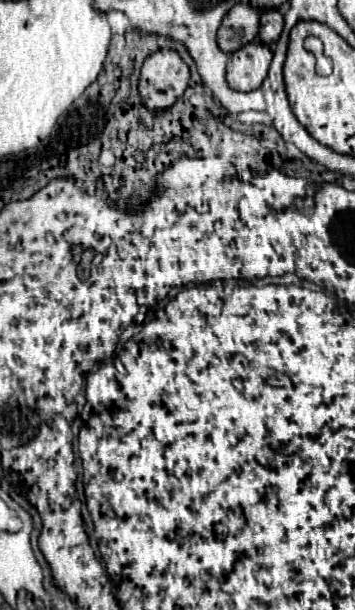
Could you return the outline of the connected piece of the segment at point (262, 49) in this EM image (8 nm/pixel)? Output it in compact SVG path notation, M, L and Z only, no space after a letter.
M252 41L246 47L230 53L228 59L228 75L230 87L238 91L254 91L262 85L268 75L268 67L272 63L272 49L262 41Z

